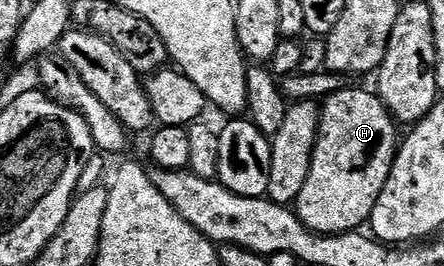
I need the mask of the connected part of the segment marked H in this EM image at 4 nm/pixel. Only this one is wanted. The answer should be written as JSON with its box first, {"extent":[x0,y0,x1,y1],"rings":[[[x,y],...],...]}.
{"extent":[293,88,401,236],"rings":[[[348,88],[337,92],[336,94],[328,94],[325,101],[321,106],[321,113],[319,115],[319,135],[317,136],[317,144],[315,145],[315,151],[313,152],[313,160],[311,161],[311,167],[309,168],[309,180],[305,180],[305,188],[301,188],[301,196],[293,204],[294,209],[297,211],[300,220],[303,225],[316,236],[322,236],[325,234],[350,234],[358,231],[359,226],[362,224],[370,223],[371,213],[373,208],[377,204],[377,196],[381,196],[381,188],[385,188],[385,184],[389,180],[389,172],[393,168],[395,163],[395,155],[399,153],[401,145],[401,130],[397,125],[395,117],[393,117],[389,111],[387,111],[387,105],[379,98],[378,93],[372,92],[371,94],[367,90],[354,90],[354,88]]]}

